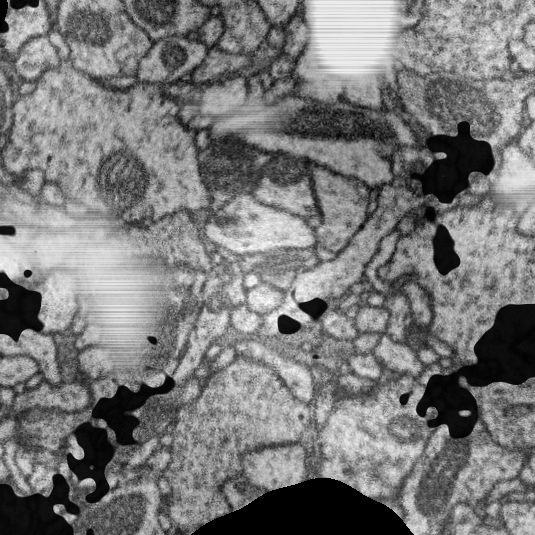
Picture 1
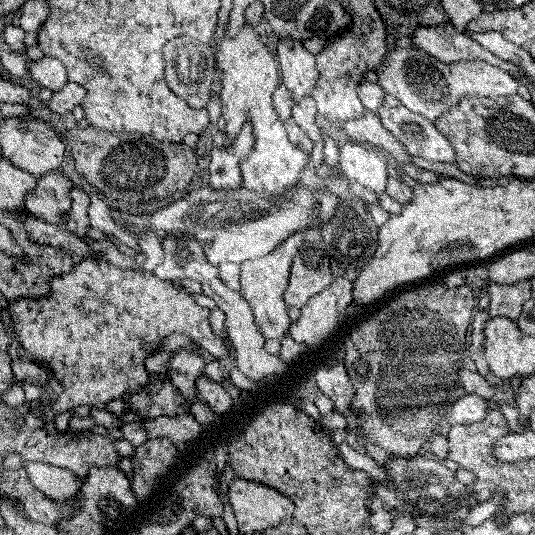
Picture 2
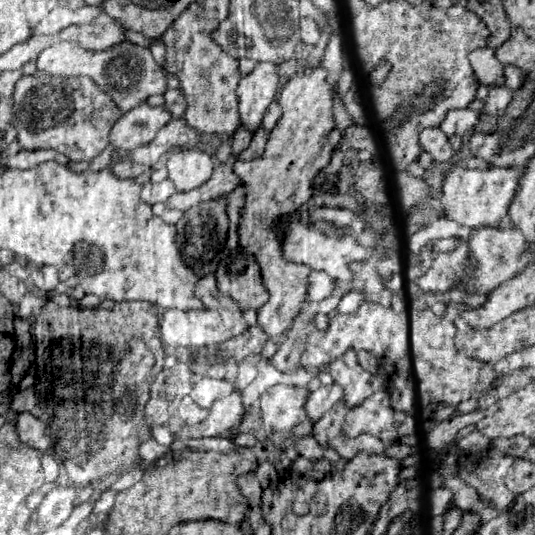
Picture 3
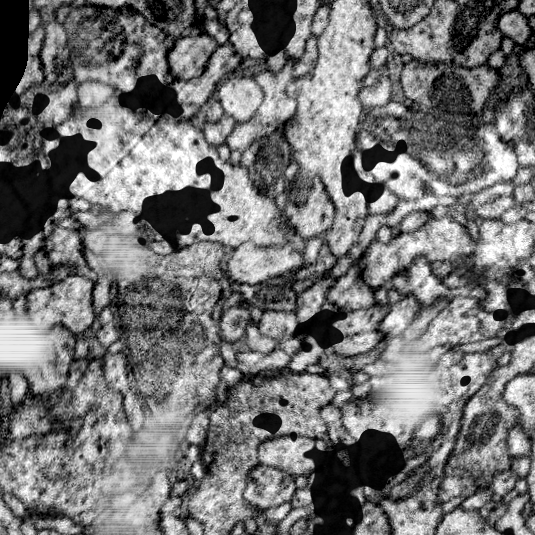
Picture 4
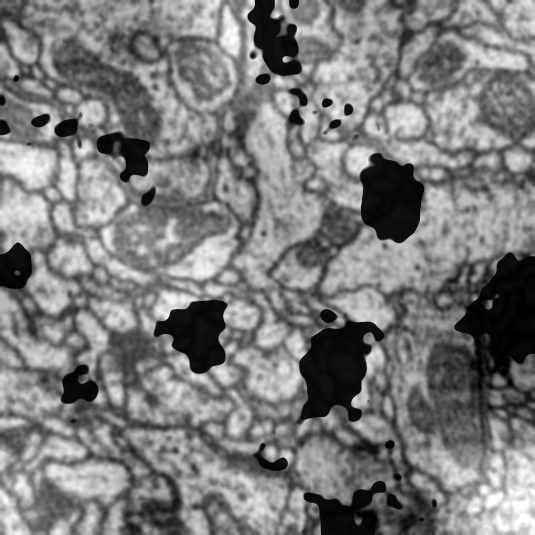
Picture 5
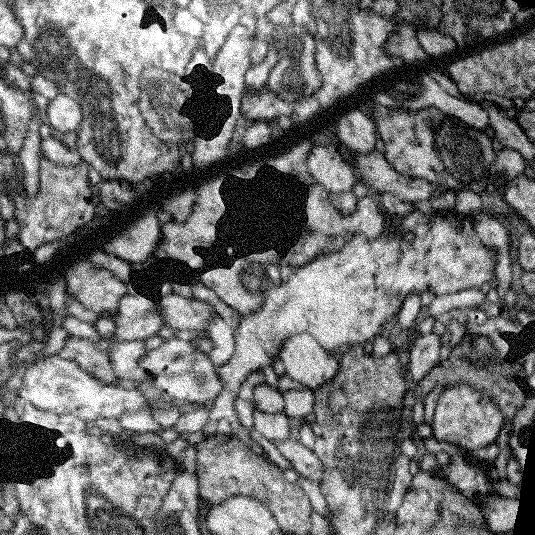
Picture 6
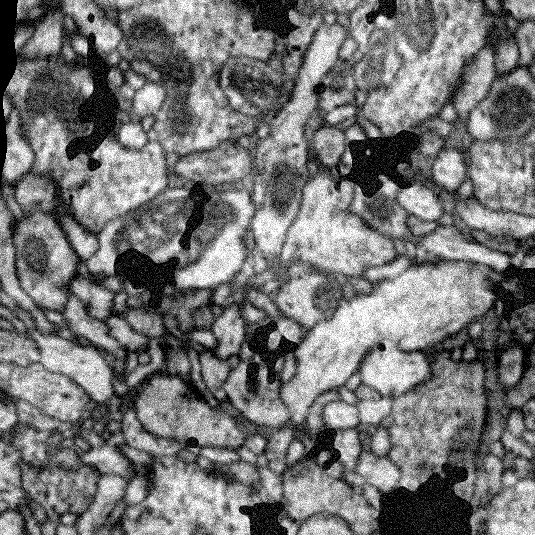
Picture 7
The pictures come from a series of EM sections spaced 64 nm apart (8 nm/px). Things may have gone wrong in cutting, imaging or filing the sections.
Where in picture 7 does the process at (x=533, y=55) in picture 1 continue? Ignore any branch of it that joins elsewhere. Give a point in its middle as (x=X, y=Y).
(x=146, y=103)

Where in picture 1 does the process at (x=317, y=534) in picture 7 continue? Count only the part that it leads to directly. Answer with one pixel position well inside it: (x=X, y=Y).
(x=281, y=471)

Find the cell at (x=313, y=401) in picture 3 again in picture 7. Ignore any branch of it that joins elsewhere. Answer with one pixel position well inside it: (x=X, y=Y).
(x=215, y=372)

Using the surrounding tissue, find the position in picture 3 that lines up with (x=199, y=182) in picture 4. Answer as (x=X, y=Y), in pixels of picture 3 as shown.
(x=123, y=235)

